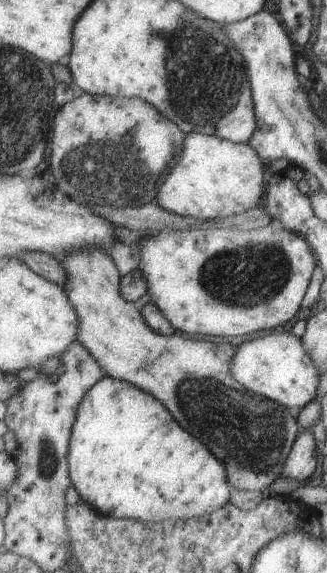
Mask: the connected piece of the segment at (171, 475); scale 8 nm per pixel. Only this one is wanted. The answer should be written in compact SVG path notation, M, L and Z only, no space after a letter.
M110 376L90 387L78 405L68 463L72 493L109 517L191 519L229 503L231 486L224 463L184 431L158 399Z

